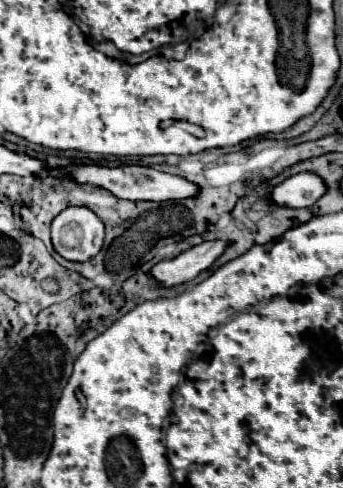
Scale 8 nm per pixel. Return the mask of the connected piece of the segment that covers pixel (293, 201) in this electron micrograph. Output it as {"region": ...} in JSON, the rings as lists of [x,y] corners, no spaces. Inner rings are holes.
{"region":[[[301,172],[277,184],[269,200],[279,208],[307,208],[313,206],[323,192],[325,184],[317,174]]]}

